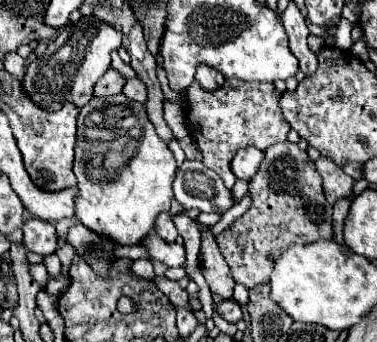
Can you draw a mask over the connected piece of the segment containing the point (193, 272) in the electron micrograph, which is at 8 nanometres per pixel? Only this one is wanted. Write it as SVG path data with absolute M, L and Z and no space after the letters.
M173 214L173 220L175 220L175 226L179 230L179 236L185 240L185 248L187 248L185 270L187 270L187 276L191 280L195 280L197 284L201 284L201 282L205 282L205 278L199 270L199 240L201 240L199 228L197 228L195 220L191 220L187 214Z

